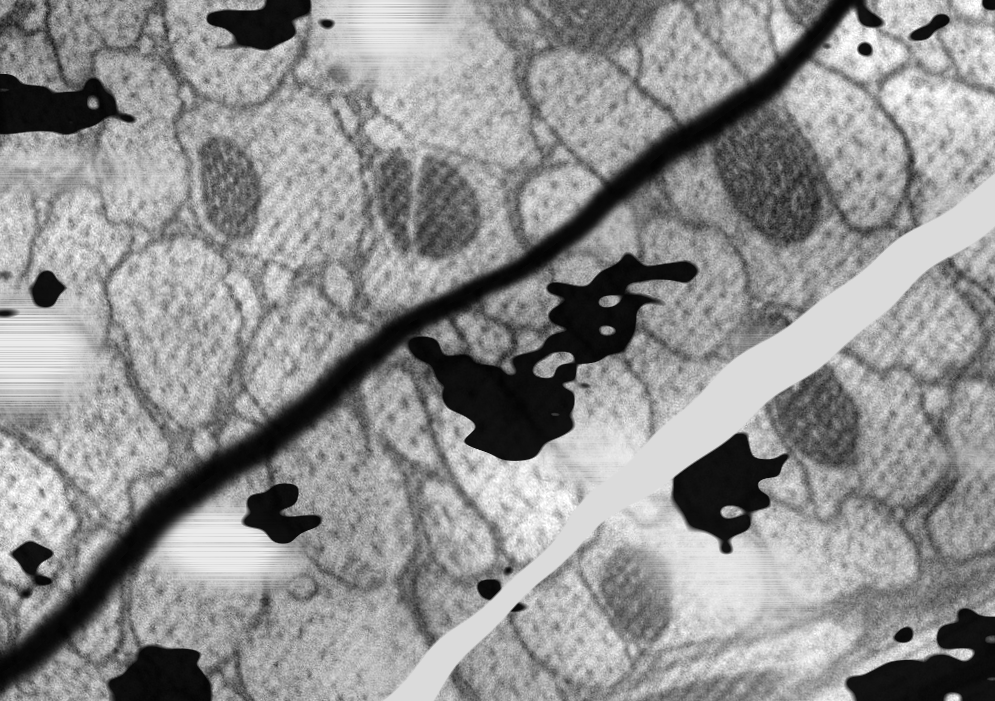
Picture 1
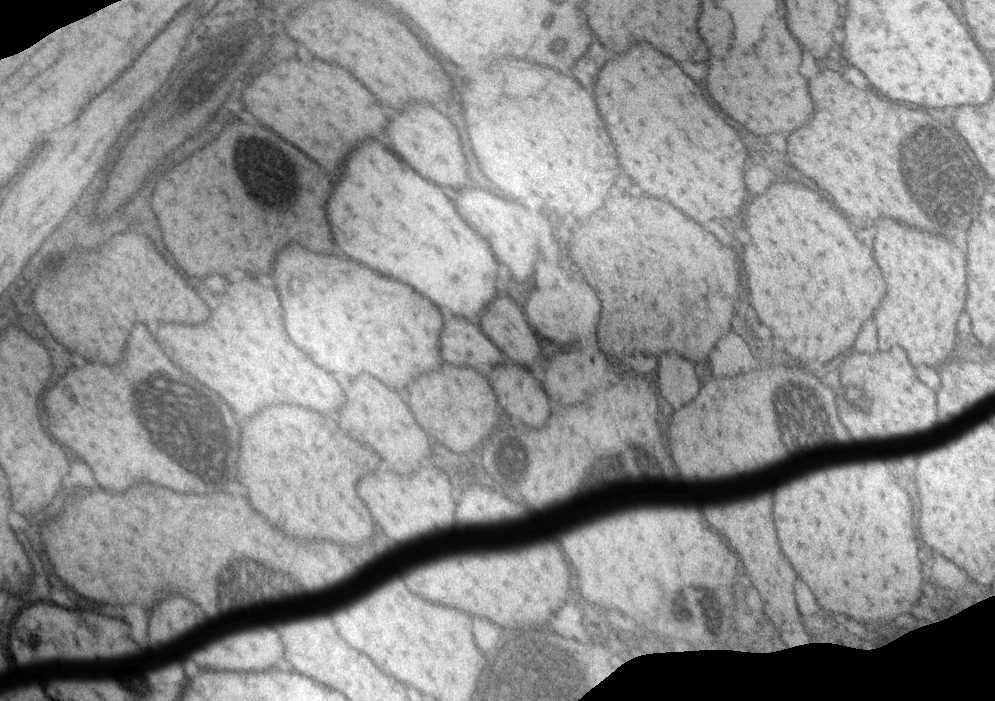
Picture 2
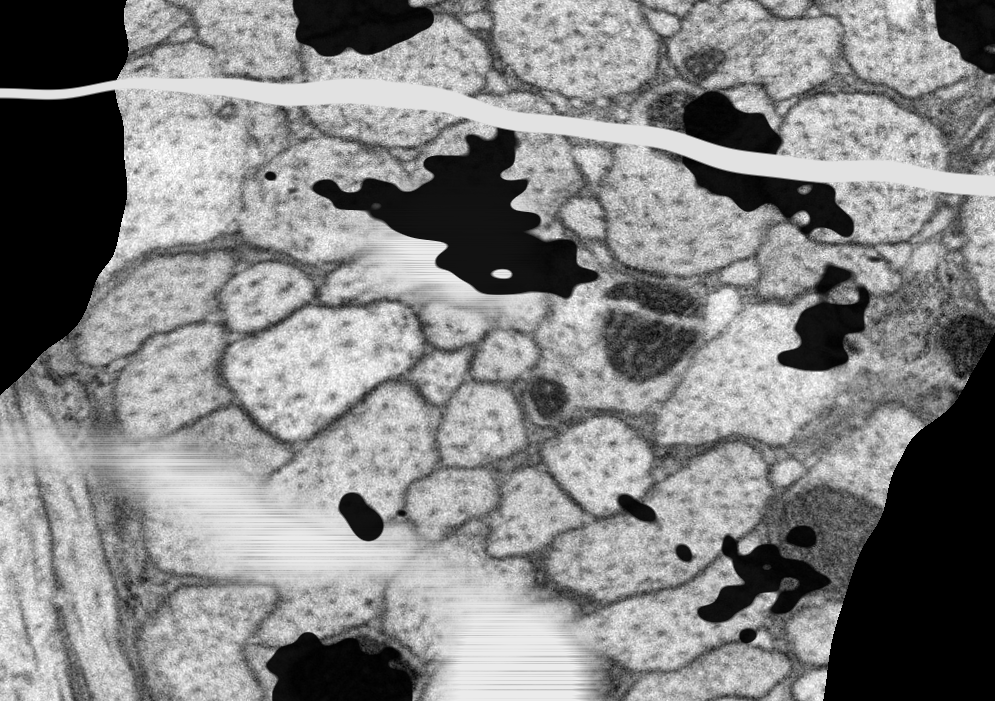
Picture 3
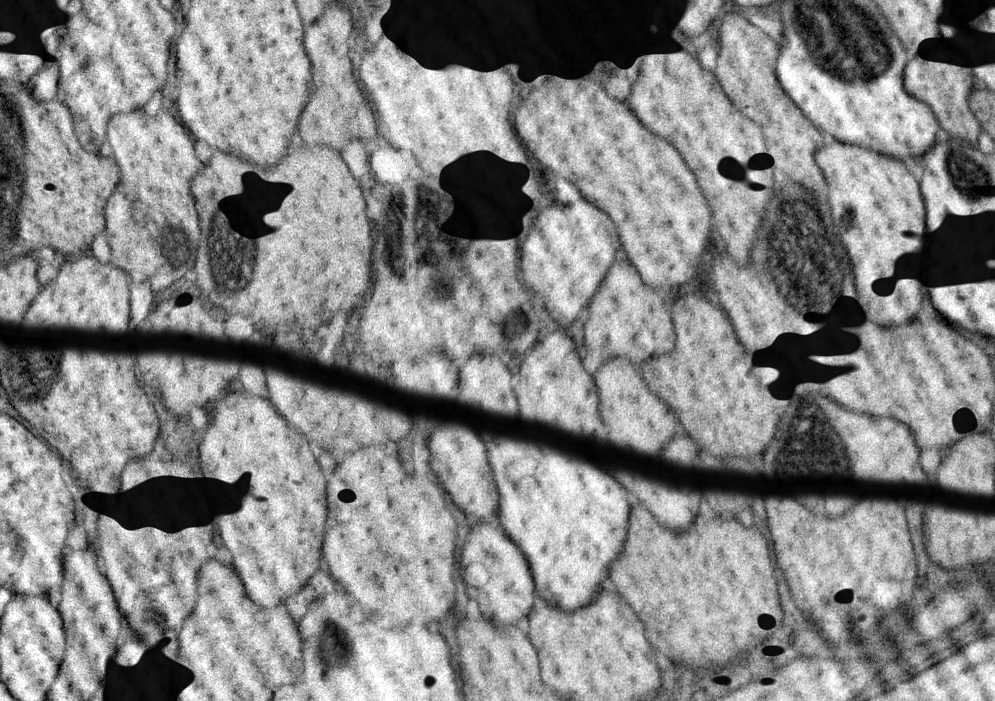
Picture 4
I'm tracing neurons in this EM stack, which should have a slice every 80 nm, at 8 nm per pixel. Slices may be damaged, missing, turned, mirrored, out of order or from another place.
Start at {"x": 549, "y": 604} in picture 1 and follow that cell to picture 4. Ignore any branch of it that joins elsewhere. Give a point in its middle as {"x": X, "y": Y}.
{"x": 603, "y": 655}

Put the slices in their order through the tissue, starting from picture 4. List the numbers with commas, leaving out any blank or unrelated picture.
4, 3, 2, 1

